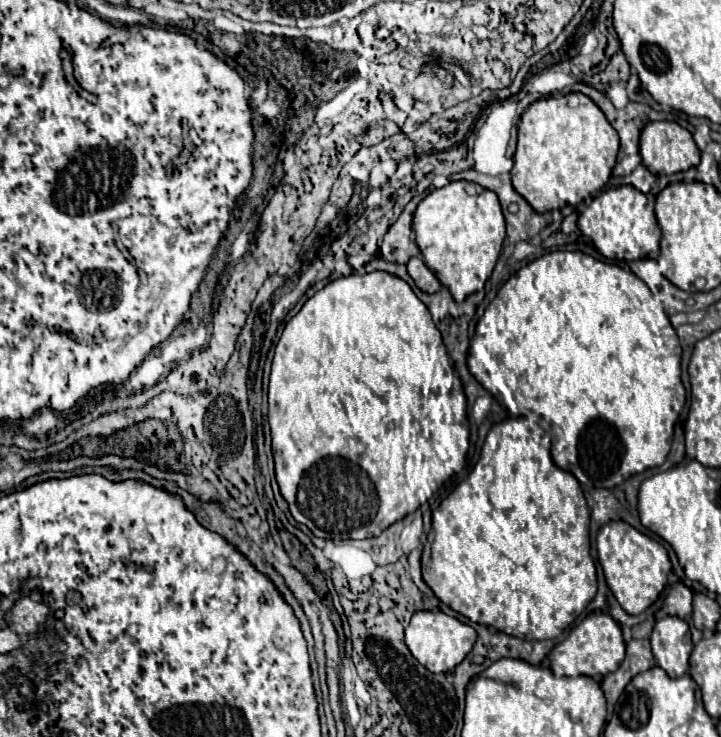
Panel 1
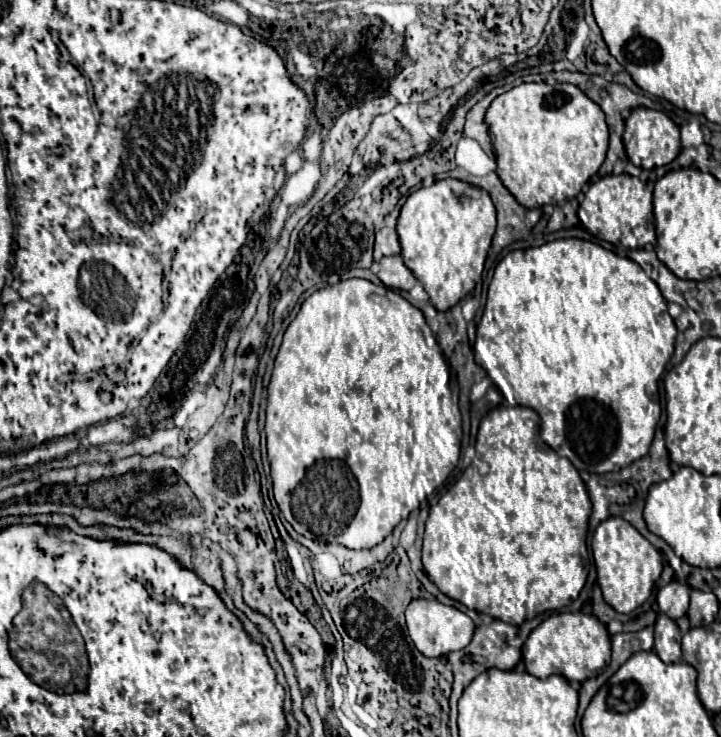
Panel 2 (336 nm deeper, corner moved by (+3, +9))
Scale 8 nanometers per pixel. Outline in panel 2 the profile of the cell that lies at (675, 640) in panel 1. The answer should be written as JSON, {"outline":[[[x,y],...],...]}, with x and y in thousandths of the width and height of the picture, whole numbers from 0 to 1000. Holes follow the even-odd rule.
{"outline":[[[915,834],[907,851],[907,883],[921,900],[938,900],[946,894],[943,867],[940,848],[926,834]]]}

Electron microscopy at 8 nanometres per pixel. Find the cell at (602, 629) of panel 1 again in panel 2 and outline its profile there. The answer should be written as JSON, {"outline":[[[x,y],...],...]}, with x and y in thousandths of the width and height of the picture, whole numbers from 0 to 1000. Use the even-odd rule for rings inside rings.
{"outline":[[[768,832],[760,834],[724,875],[724,897],[741,919],[779,916],[791,927],[807,927],[829,916],[846,900],[846,859],[824,834],[810,832]]]}

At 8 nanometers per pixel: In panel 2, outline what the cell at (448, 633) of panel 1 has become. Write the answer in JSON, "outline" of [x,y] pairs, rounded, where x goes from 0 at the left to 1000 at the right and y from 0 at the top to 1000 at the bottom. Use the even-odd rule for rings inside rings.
{"outline":[[[574,813],[562,829],[563,849],[577,881],[591,891],[610,891],[624,883],[644,881],[657,862],[657,843],[632,824],[613,821],[609,815]]]}

